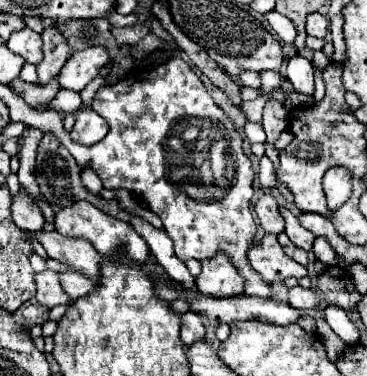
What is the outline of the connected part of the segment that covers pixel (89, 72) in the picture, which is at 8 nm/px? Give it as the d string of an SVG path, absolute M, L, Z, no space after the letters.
M88 47L84 51L74 51L68 63L58 75L58 83L64 89L82 91L110 61L106 47Z

